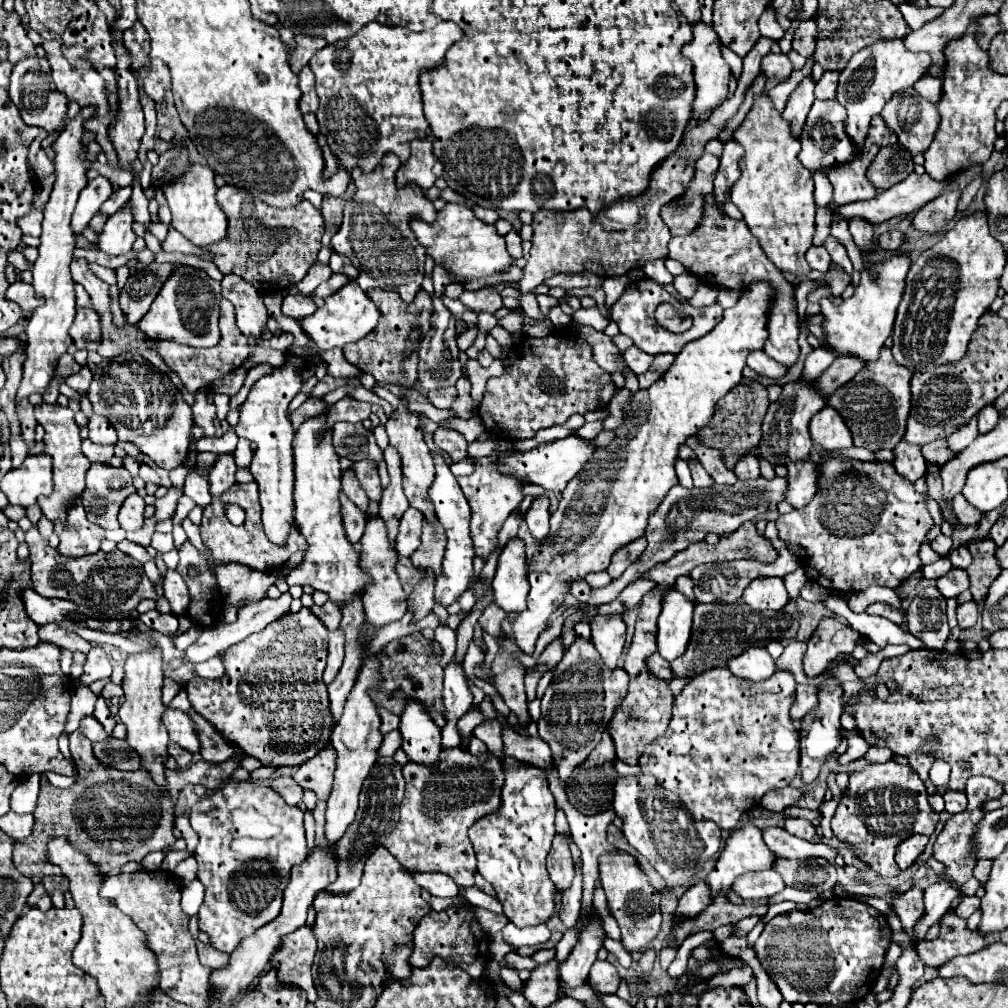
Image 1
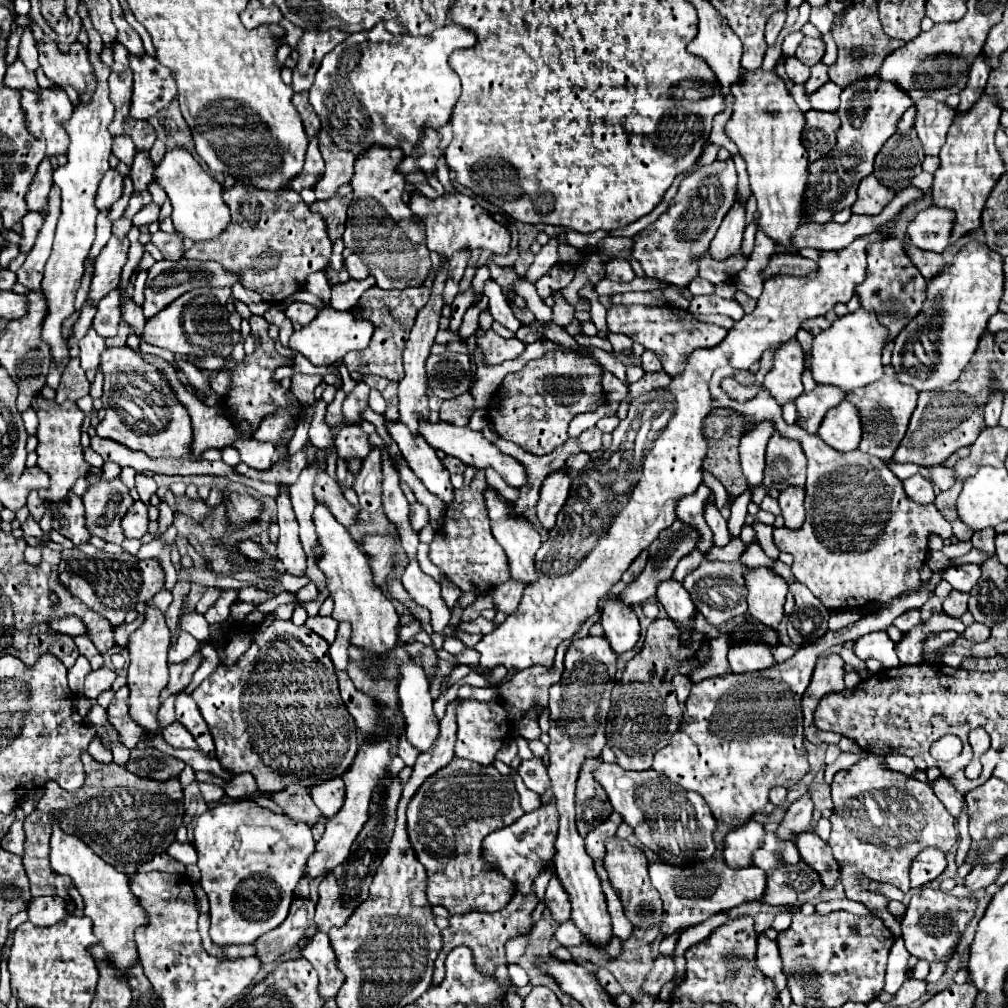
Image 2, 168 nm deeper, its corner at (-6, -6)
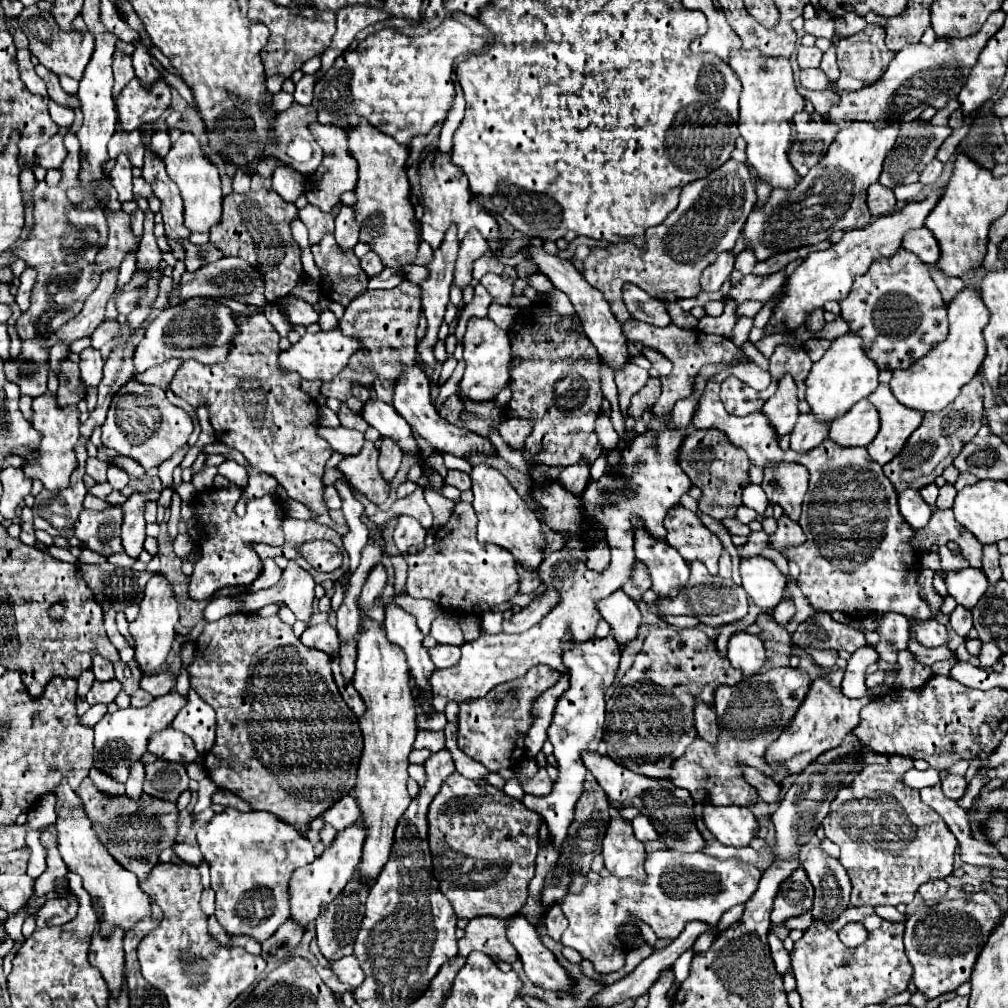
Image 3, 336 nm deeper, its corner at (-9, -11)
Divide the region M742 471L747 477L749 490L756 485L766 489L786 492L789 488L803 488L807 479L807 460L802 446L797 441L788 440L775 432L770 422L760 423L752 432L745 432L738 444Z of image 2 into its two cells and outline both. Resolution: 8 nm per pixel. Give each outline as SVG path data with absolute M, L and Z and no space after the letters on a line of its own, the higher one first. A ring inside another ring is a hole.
M770 422L760 423L752 432L746 431L739 441L740 464L751 491L756 485L762 484L766 446L773 433L775 430Z
M775 432L766 446L762 486L786 492L789 488L803 488L807 479L807 460L802 446Z

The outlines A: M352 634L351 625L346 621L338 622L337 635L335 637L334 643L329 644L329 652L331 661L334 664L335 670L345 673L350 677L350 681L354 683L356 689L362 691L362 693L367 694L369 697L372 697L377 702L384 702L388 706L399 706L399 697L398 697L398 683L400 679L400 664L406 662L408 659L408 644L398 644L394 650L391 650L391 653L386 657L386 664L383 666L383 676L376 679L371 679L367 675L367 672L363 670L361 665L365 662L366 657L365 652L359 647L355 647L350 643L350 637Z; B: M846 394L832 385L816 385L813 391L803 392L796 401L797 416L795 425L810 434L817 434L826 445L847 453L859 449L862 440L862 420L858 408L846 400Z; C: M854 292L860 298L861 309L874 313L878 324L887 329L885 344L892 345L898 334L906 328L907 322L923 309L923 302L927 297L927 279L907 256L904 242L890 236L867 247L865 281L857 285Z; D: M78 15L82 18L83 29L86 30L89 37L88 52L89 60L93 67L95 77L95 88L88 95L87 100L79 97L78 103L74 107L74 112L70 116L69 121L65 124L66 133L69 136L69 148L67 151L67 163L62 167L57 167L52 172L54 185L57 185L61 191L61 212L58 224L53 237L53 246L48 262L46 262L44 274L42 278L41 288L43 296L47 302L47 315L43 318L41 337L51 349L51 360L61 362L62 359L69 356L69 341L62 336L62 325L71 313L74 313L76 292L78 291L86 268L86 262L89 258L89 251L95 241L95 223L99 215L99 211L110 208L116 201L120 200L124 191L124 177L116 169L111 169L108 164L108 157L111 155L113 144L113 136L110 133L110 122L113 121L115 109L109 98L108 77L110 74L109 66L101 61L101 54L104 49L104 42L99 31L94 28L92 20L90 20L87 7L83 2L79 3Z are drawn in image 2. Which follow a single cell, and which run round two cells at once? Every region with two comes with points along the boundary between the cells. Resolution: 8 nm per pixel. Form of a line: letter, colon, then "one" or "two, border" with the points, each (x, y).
A: two, border (351, 645), (348, 648), (348, 663), (345, 670)
B: two, border (845, 398), (824, 415), (817, 433)
C: one
D: two, border (110, 169), (101, 177), (98, 183), (94, 204), (99, 210)

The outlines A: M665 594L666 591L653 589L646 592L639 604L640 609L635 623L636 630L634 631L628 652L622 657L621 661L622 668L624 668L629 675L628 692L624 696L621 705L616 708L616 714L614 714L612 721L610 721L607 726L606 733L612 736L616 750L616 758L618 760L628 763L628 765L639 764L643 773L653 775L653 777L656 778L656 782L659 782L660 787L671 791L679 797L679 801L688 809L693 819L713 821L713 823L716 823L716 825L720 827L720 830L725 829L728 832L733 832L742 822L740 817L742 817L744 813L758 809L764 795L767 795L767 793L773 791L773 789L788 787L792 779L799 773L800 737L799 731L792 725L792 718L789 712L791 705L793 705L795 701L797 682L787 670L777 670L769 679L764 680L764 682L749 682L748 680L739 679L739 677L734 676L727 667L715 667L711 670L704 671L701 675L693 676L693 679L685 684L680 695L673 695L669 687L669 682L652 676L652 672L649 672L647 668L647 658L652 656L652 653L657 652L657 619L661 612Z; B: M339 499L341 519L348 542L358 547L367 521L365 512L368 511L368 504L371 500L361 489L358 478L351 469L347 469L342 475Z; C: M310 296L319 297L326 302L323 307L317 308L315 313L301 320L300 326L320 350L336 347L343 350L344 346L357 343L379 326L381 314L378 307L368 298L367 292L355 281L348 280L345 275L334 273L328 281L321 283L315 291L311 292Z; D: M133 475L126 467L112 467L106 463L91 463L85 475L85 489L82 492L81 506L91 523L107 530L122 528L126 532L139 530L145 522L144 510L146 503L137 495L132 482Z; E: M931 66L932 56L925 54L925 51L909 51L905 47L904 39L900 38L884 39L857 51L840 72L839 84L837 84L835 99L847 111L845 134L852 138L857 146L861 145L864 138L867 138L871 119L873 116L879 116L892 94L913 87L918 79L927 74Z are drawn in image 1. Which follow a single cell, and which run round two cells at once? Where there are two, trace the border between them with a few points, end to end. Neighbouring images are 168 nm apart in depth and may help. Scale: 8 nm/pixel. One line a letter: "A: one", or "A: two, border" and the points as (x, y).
A: two, border (675, 696), (667, 728), (643, 749), (638, 759), (639, 763)
B: two, border (341, 491), (352, 501), (364, 512)
C: two, border (349, 282), (346, 282), (332, 292), (325, 300)
D: two, border (136, 493), (130, 494), (119, 506), (116, 517), (120, 527)
E: one

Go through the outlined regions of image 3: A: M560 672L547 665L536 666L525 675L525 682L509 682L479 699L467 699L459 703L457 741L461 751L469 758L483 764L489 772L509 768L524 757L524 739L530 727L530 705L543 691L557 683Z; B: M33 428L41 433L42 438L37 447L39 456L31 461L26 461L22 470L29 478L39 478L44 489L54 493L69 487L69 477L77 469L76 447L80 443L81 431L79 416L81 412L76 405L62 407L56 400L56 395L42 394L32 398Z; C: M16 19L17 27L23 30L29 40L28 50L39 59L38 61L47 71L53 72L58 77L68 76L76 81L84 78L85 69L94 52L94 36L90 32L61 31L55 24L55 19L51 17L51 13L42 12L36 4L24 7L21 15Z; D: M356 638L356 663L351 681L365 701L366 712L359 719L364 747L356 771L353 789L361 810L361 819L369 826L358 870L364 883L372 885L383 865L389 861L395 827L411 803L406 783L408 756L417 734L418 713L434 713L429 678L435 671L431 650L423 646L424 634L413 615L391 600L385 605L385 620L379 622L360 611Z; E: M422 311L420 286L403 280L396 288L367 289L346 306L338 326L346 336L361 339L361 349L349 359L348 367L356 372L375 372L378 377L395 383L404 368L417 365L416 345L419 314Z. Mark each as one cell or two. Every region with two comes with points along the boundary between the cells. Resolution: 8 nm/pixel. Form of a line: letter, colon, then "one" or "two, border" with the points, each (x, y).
A: one
B: one
C: one
D: two, border (381, 623), (384, 625), (385, 635), (404, 654), (410, 683), (415, 692), (419, 711)
E: one

